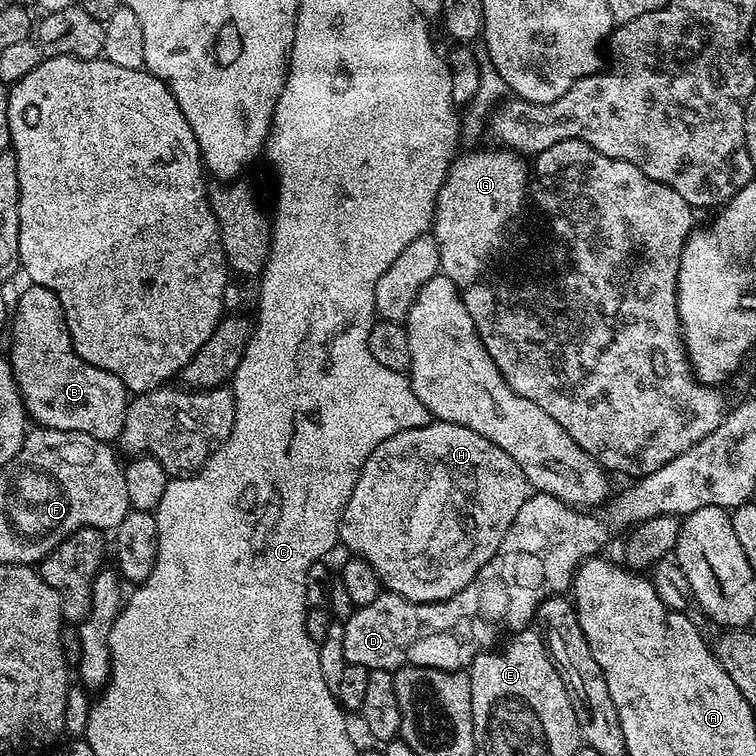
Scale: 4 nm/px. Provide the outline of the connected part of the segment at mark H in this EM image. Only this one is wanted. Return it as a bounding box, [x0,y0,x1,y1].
[338,420,530,604]

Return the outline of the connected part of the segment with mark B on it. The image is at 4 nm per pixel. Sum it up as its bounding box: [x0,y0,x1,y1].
[10,283,130,442]

